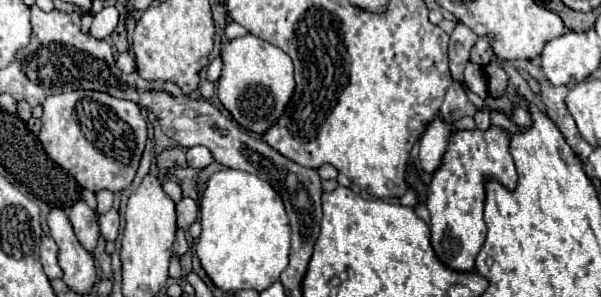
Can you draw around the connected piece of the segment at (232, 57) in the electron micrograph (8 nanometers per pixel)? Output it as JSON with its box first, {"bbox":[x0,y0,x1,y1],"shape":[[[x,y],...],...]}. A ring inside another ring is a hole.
{"bbox":[218,34,294,134],"shape":[[[252,34],[230,40],[222,48],[222,76],[218,80],[218,98],[232,118],[256,134],[264,134],[278,122],[294,94],[294,66],[290,56]]]}

